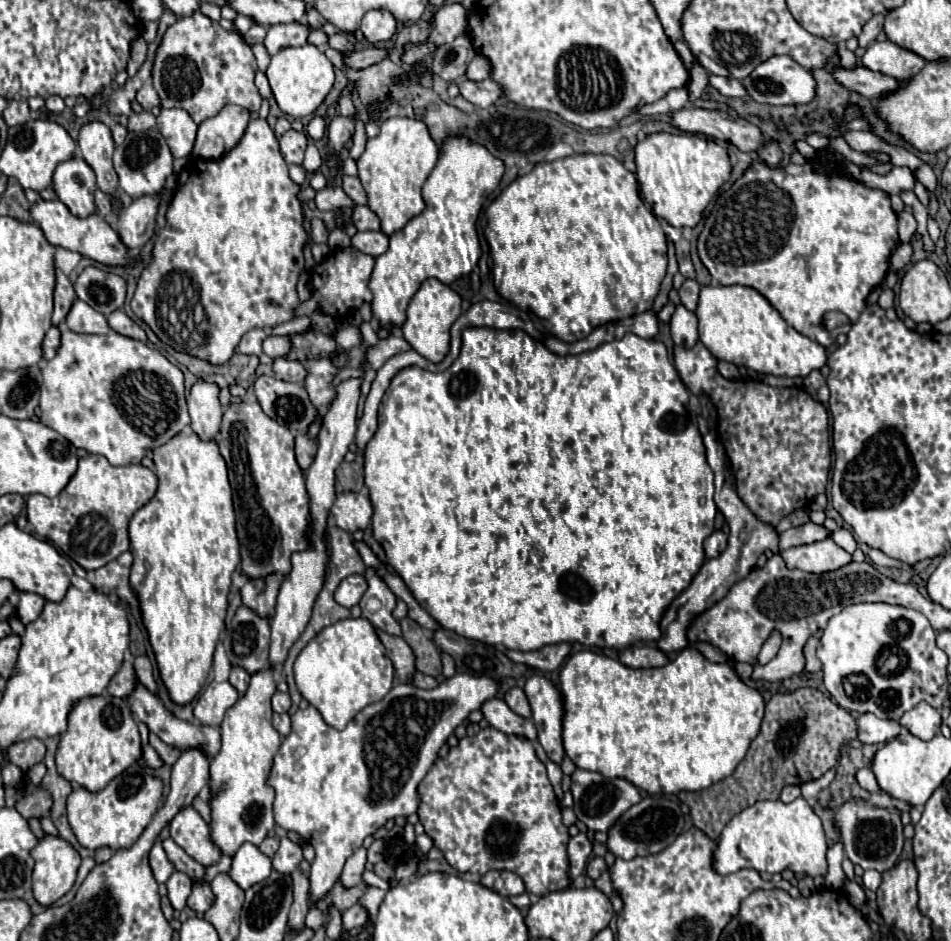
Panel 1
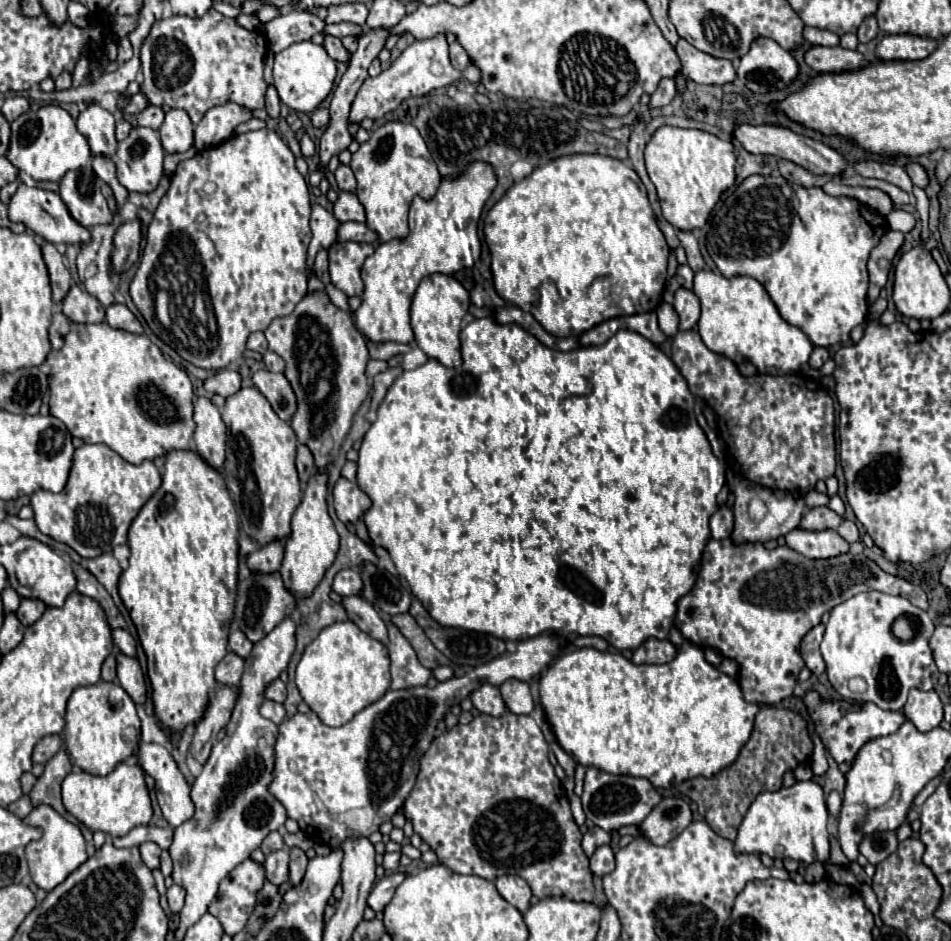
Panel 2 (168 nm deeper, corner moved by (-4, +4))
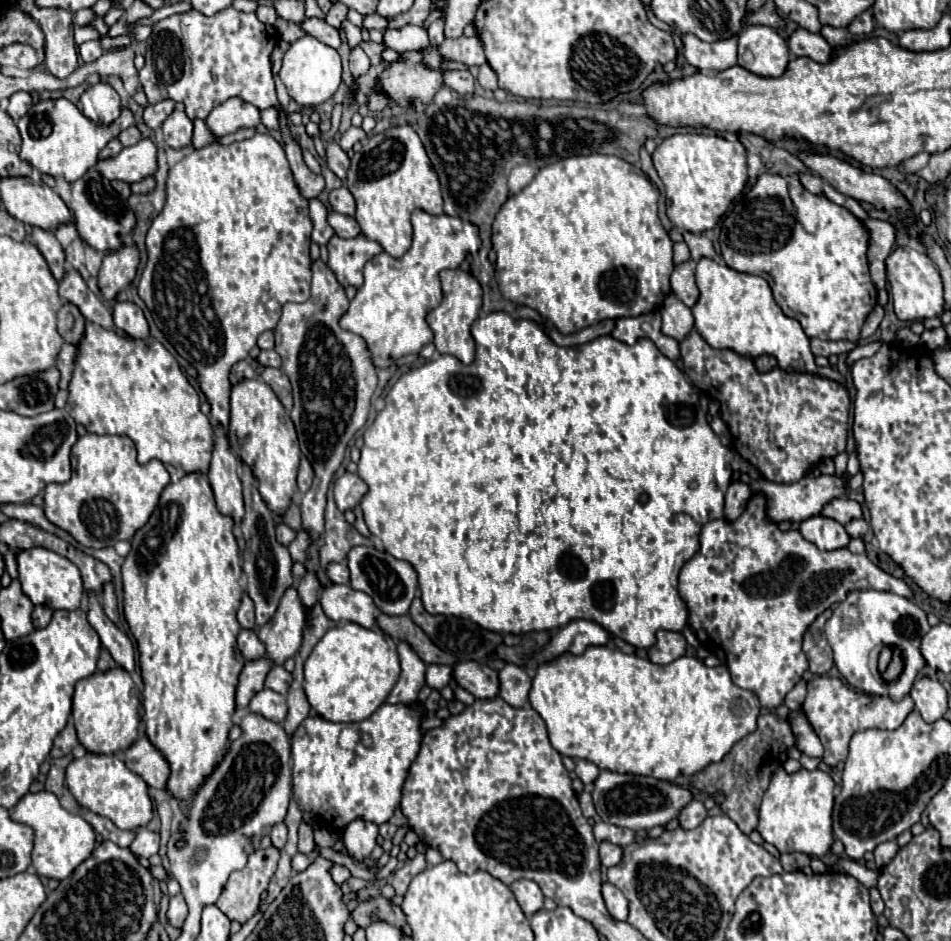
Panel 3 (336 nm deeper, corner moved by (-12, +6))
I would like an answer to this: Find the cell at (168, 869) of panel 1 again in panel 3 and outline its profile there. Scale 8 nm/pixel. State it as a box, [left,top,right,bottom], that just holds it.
[130,827,160,857]

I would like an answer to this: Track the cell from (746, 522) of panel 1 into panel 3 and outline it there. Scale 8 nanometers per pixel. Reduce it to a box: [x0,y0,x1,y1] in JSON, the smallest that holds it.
[752,473,850,523]

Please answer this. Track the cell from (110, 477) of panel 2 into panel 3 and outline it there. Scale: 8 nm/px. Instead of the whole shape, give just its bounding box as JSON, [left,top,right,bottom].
[44,433,170,547]

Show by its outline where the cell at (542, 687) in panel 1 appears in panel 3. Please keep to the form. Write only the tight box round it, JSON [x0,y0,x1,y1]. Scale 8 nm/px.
[576,761,600,783]

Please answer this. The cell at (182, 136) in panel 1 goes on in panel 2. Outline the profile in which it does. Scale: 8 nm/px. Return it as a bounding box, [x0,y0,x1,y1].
[158,109,194,153]

